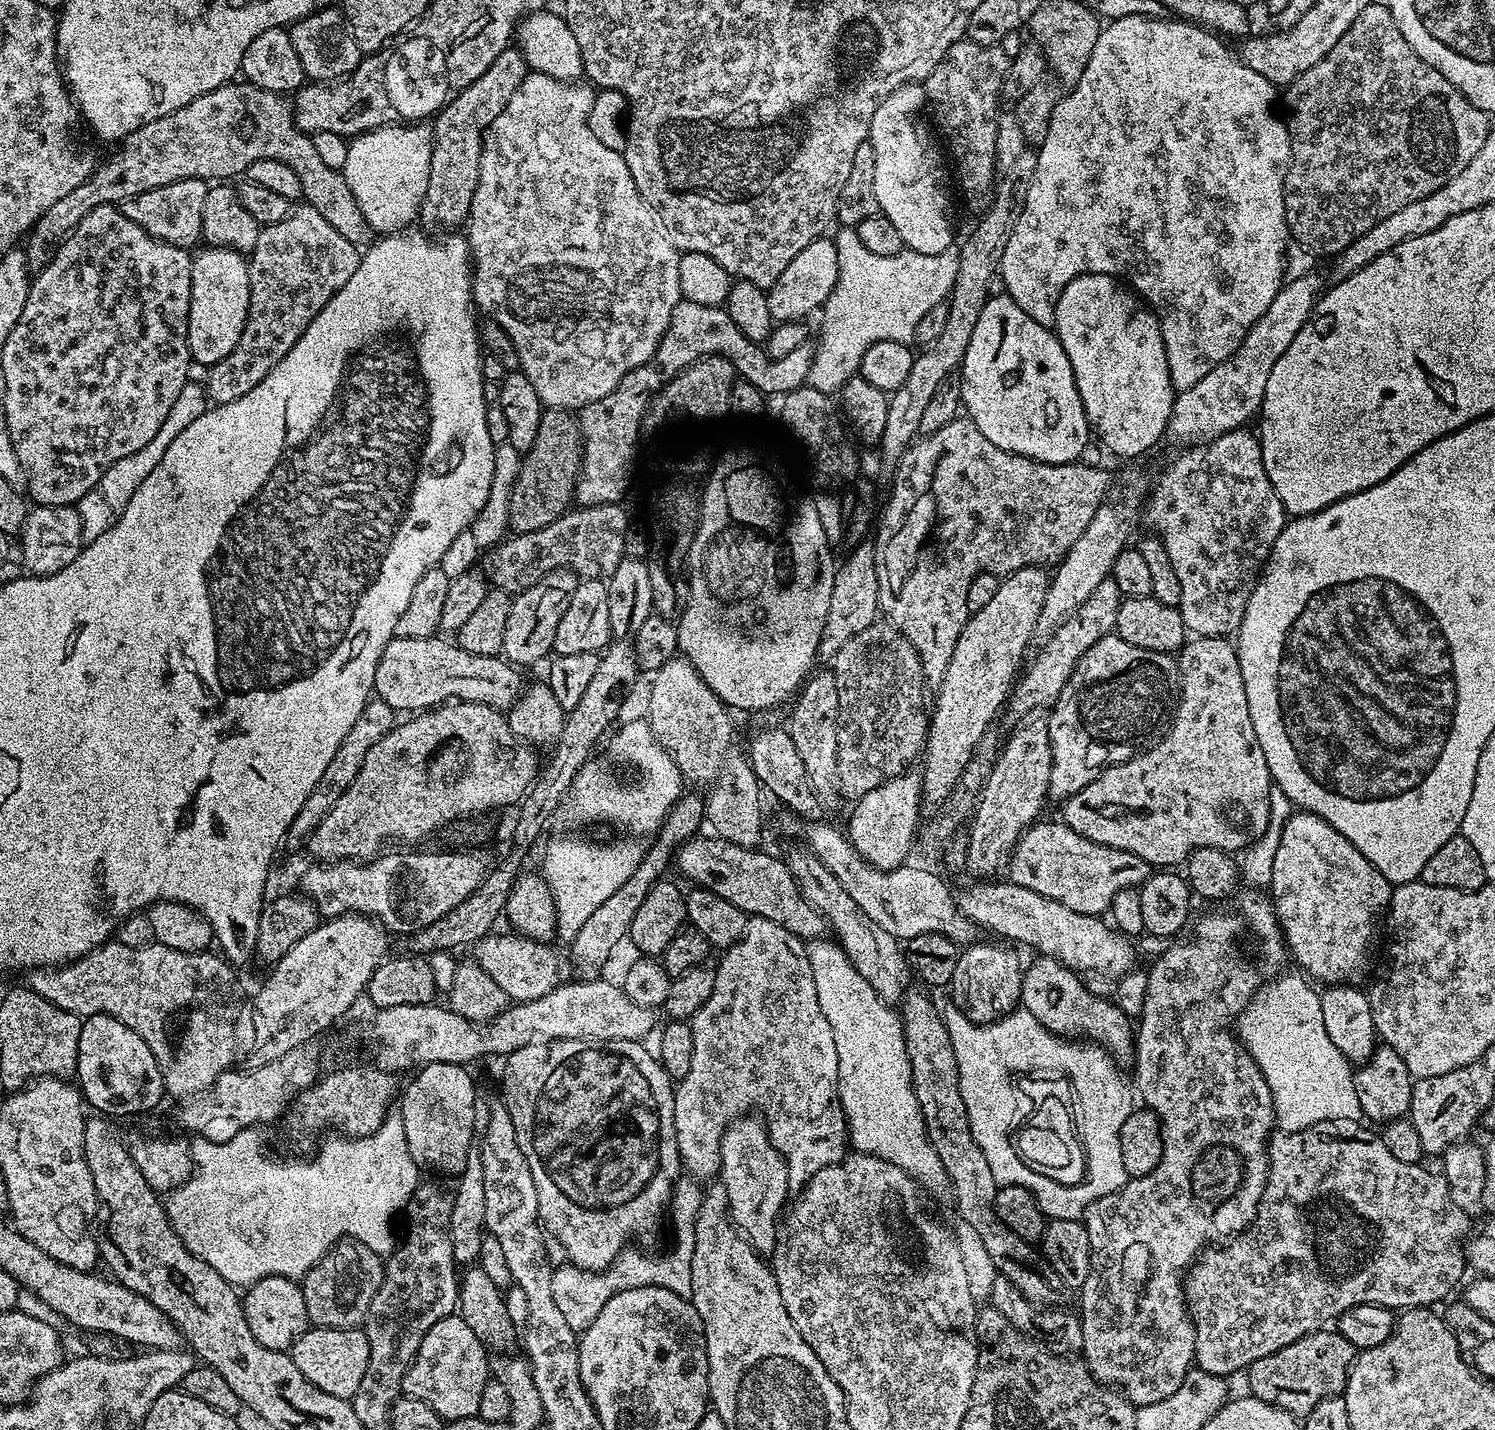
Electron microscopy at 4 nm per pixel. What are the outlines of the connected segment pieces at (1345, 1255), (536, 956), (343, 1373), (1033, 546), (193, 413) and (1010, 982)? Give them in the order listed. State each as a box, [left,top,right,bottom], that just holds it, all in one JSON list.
[[1184,1120,1473,1378],[474,934,569,1001],[290,1327,370,1401],[874,418,1110,686],[98,383,210,513],[950,943,1022,1024]]

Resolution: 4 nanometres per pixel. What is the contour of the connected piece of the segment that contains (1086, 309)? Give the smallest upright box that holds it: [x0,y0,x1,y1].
[1054,274,1174,456]

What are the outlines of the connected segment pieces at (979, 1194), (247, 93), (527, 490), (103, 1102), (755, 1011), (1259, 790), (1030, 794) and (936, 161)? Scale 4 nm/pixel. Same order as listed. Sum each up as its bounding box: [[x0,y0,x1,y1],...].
[[898,990,1070,1306],[22,82,374,270],[508,408,582,533],[75,1014,166,1118],[672,916,850,1190],[1062,636,1274,866],[965,714,1052,878],[868,83,953,256]]

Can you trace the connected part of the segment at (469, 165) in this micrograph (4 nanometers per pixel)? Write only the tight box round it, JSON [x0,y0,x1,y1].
[418,46,529,234]

